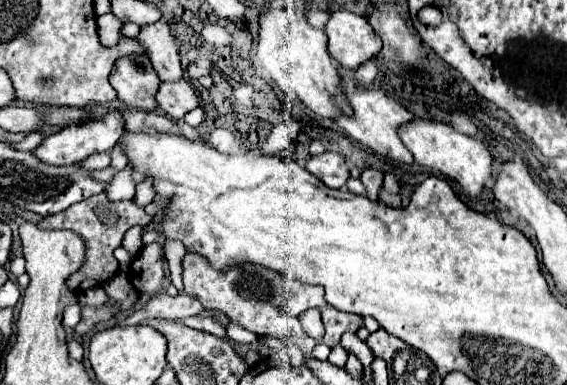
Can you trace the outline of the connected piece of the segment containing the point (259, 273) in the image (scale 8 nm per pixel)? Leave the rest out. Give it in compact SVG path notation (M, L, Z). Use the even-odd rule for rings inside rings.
M186 253L182 267L184 267L184 273L182 273L184 291L196 297L206 309L218 309L226 313L232 321L240 323L246 329L252 329L252 333L256 335L270 335L284 343L294 343L308 357L316 347L316 341L322 341L334 347L340 343L342 333L358 331L358 327L362 325L360 315L344 313L344 311L338 311L336 307L330 307L330 303L326 303L322 295L322 287L298 283L298 279L286 279L284 275L278 275L266 267L254 267L254 263L244 263L238 267L230 267L226 271L218 271L210 267L210 263L202 259L202 255ZM310 307L318 307L322 311L322 321L326 329L322 339L308 337L298 321L298 315L302 315Z

